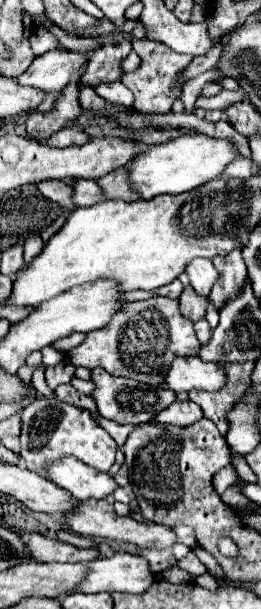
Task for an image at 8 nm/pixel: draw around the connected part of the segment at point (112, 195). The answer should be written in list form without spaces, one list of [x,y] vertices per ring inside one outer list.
[[[125,168],[109,172],[107,176],[99,178],[97,184],[101,186],[105,198],[109,198],[109,200],[125,200],[125,202],[135,202],[137,200],[137,194],[127,184]]]

